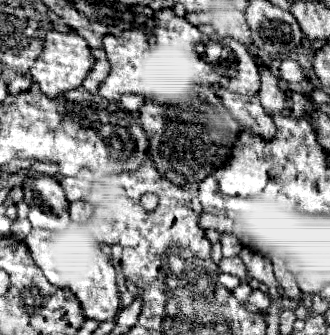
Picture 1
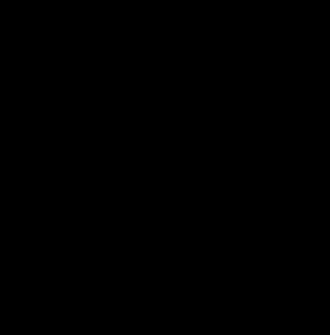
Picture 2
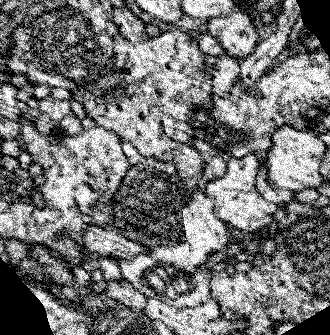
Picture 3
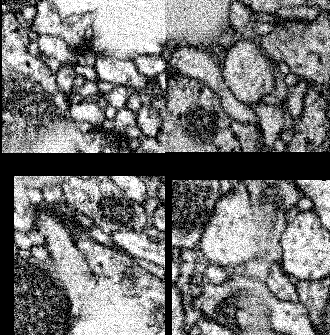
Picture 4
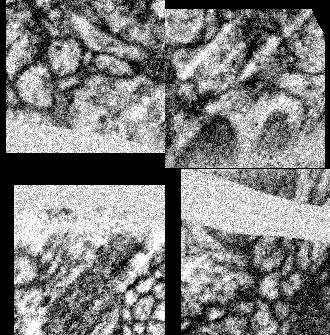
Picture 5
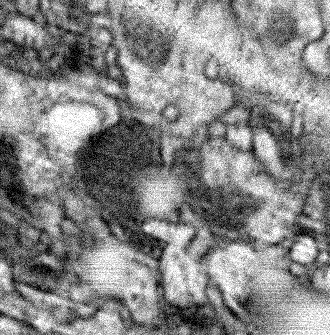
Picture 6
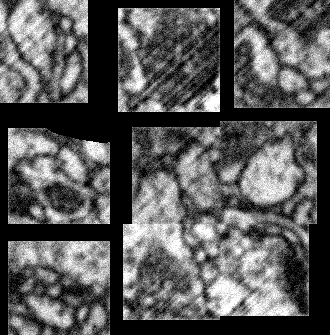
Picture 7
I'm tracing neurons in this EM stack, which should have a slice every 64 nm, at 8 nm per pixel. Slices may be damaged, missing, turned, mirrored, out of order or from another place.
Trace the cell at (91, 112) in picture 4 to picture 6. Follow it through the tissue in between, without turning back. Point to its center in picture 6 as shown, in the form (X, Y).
(96, 3)

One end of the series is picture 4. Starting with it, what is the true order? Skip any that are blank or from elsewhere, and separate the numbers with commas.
4, 7, 6, 1, 3, 5

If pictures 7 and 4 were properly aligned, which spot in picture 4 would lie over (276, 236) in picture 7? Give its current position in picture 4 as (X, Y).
(155, 280)

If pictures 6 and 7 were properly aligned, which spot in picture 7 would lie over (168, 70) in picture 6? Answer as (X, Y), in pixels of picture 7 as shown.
(143, 243)

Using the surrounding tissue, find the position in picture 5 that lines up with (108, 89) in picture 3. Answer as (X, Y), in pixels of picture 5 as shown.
(123, 255)

